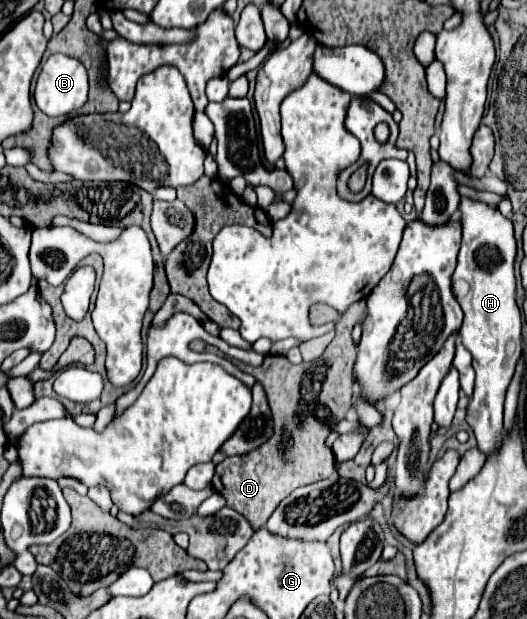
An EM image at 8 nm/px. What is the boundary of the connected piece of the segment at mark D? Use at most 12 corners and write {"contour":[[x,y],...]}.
{"contour":[[333,317],[315,363],[267,357],[277,431],[219,463],[213,487],[263,527],[293,489],[335,473],[331,429],[349,411],[351,331]]}

